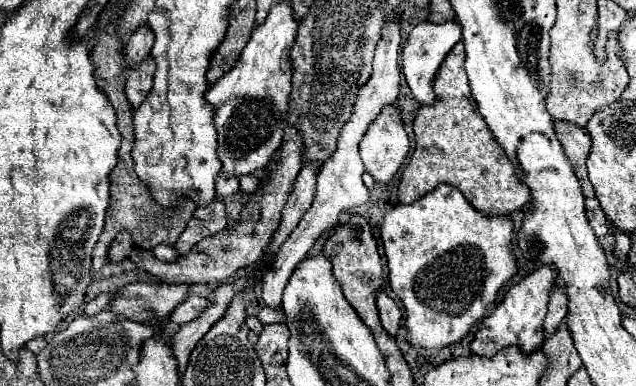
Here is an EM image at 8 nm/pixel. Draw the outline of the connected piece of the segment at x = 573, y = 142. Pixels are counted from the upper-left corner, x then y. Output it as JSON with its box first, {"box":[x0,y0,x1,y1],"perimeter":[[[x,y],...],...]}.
{"box":[555,122,593,196],"perimeter":[[[555,122],[555,132],[557,132],[559,142],[563,144],[565,154],[571,158],[575,174],[581,182],[583,196],[593,196],[593,188],[591,188],[591,182],[587,180],[587,166],[585,166],[585,160],[591,148],[591,138],[587,130],[571,122]]]}

